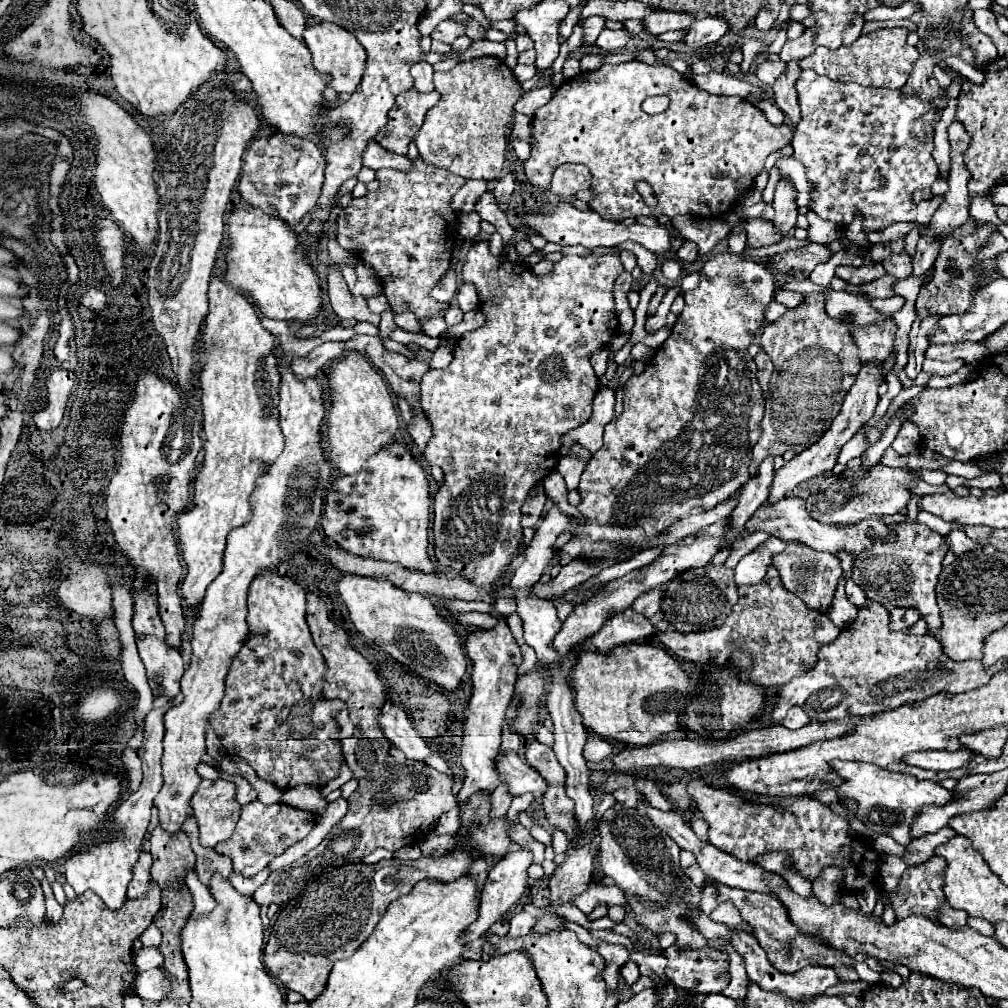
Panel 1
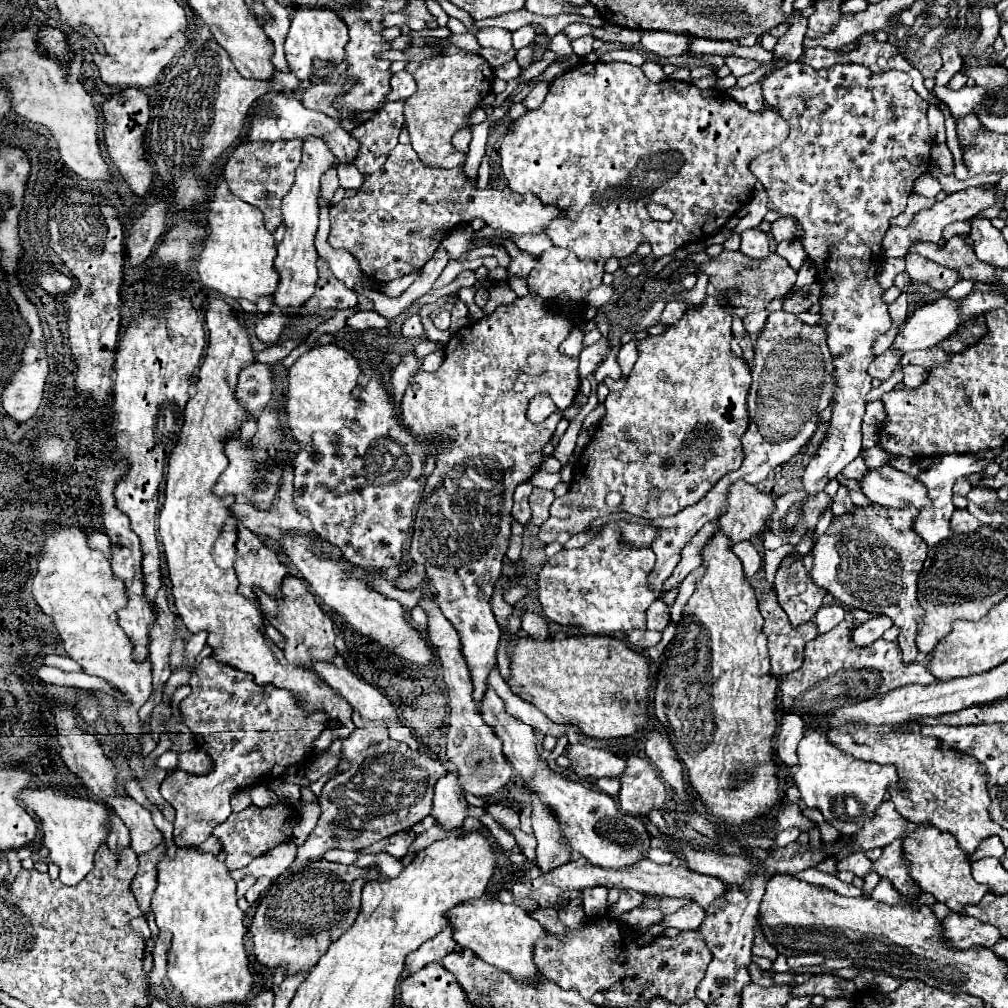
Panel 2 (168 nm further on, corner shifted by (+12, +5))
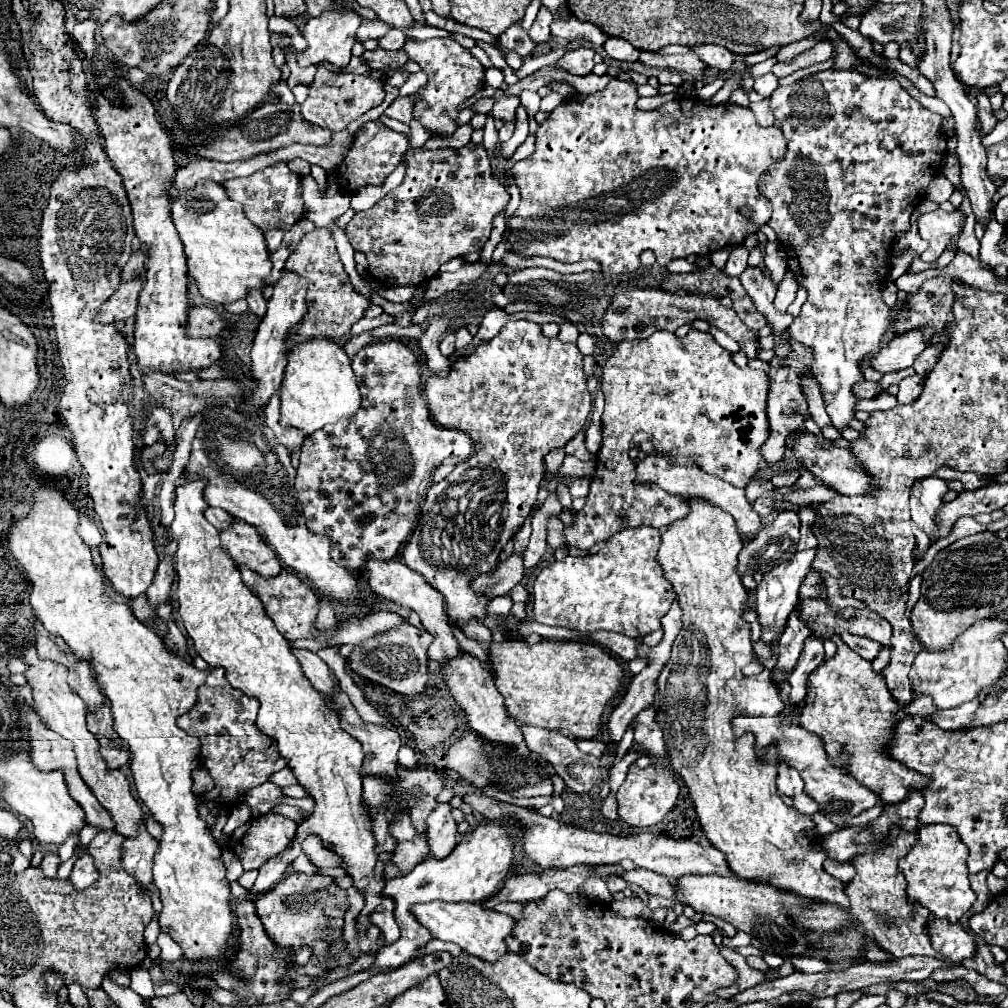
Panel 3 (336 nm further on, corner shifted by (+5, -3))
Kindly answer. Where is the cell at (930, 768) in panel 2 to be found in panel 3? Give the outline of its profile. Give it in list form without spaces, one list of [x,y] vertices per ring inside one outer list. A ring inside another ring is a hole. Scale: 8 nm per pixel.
[[[830,635],[828,637],[832,643],[838,645],[834,657],[826,659],[826,663],[822,663],[820,667],[816,667],[810,673],[810,683],[808,683],[808,695],[804,701],[804,707],[800,711],[800,727],[804,727],[806,731],[818,735],[826,747],[826,753],[830,757],[830,761],[838,767],[844,767],[850,771],[852,777],[856,777],[862,785],[870,787],[872,791],[878,791],[878,797],[886,803],[898,803],[902,801],[910,791],[922,791],[922,787],[928,783],[928,779],[912,769],[908,769],[906,765],[892,761],[886,755],[886,745],[892,739],[892,725],[896,723],[896,703],[882,679],[882,675],[874,673],[870,667],[870,661],[862,659],[860,655],[856,655],[850,647],[846,647],[846,643],[842,643],[842,639],[838,635]],[[846,745],[846,753],[840,753],[840,747]]]

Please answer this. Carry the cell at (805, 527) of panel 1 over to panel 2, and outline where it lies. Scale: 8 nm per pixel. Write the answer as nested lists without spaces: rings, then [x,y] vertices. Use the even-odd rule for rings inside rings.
[[[735,481],[727,499],[729,509],[719,517],[719,527],[731,543],[739,543],[767,531],[767,519],[771,519],[771,511],[775,511],[775,499],[771,495],[745,481]]]

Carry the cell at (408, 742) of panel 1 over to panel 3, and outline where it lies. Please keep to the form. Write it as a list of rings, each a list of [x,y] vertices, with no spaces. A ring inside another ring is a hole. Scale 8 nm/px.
[[[292,649],[292,651],[294,651],[294,657],[298,659],[304,675],[312,683],[312,687],[318,691],[326,691],[330,697],[334,697],[336,679],[332,675],[332,671],[328,669],[328,665],[312,651],[306,651],[306,649]]]

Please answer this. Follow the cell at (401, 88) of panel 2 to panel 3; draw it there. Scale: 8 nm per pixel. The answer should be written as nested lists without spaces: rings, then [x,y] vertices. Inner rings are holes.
[[[402,97],[402,99],[396,99],[386,111],[384,111],[386,117],[390,119],[398,119],[402,123],[410,123],[412,121],[412,103],[408,97]]]

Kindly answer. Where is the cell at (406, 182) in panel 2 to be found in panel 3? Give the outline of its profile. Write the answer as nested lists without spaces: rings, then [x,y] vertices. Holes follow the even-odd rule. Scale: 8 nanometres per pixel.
[[[466,145],[466,147],[460,147],[460,149],[436,149],[436,151],[428,151],[428,149],[412,149],[408,151],[406,155],[406,177],[402,181],[402,185],[398,189],[394,189],[392,193],[388,193],[386,197],[382,197],[372,209],[368,211],[362,211],[362,213],[356,213],[352,217],[352,221],[346,225],[346,237],[348,241],[352,243],[352,247],[356,251],[362,251],[370,263],[368,267],[368,273],[370,277],[380,283],[382,287],[402,287],[402,285],[422,285],[422,283],[428,283],[440,269],[442,263],[454,259],[454,257],[464,257],[468,253],[474,253],[474,251],[480,251],[484,247],[484,243],[488,241],[490,237],[490,229],[492,229],[492,219],[496,217],[496,213],[500,213],[510,201],[510,193],[506,191],[506,187],[492,175],[492,167],[490,167],[490,159],[486,155],[486,149],[482,145]]]

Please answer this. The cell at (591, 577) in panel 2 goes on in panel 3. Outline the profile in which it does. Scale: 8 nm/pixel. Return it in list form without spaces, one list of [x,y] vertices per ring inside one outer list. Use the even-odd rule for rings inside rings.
[[[636,527],[612,535],[594,555],[568,555],[562,561],[554,561],[534,581],[534,619],[544,625],[578,629],[580,633],[606,629],[626,637],[644,637],[660,629],[660,619],[668,613],[674,591],[656,561],[658,547],[658,529]]]

